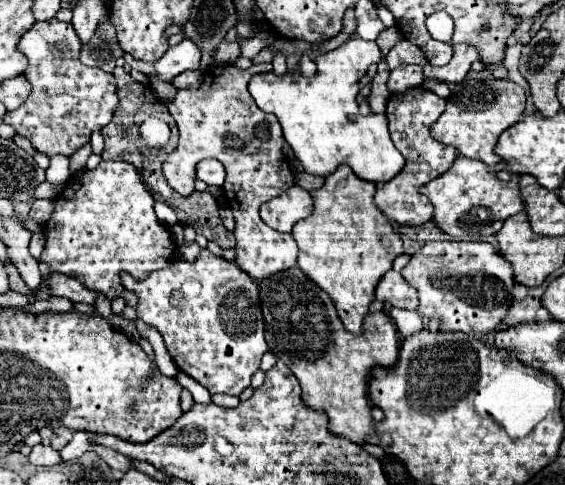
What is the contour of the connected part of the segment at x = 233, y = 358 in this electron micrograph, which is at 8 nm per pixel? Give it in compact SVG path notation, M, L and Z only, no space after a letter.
M203 248L197 260L181 260L159 272L151 272L141 282L127 272L121 272L121 283L124 288L139 296L139 302L135 306L137 316L145 324L161 332L167 352L171 354L173 362L179 366L181 372L203 384L211 394L221 392L239 396L251 384L251 376L259 368L261 356L267 352L265 322L259 308L259 284L251 276L241 272L241 268L235 262L215 256L207 248Z

